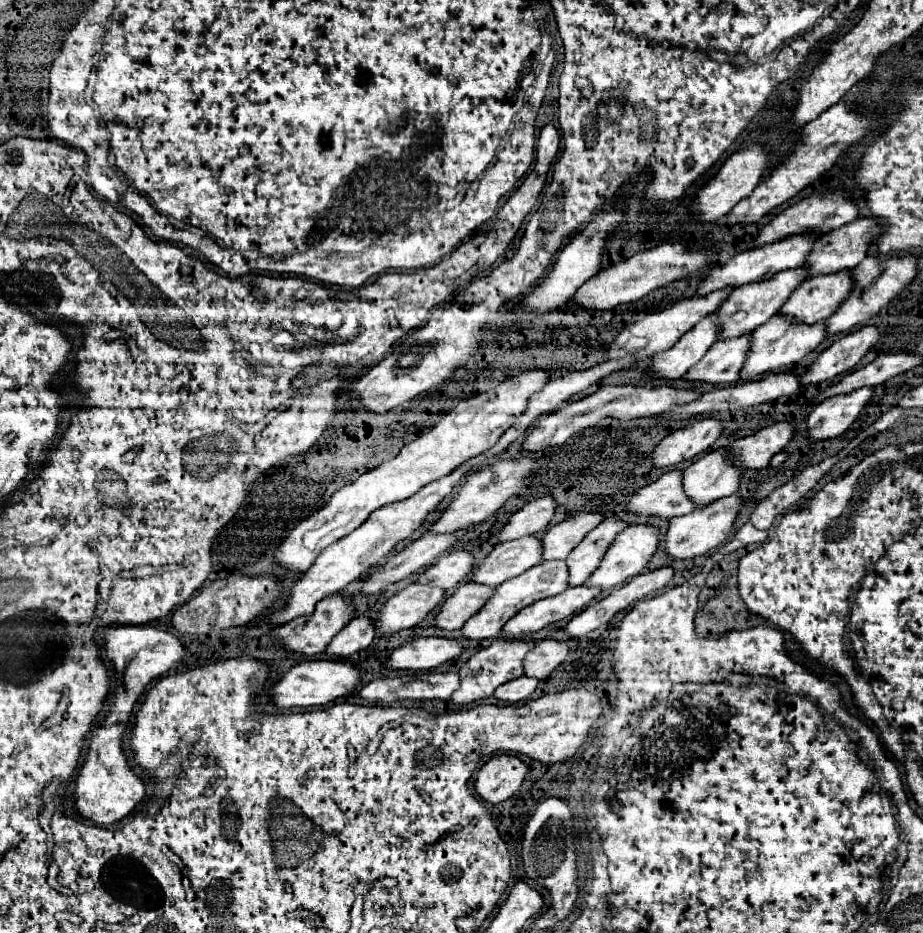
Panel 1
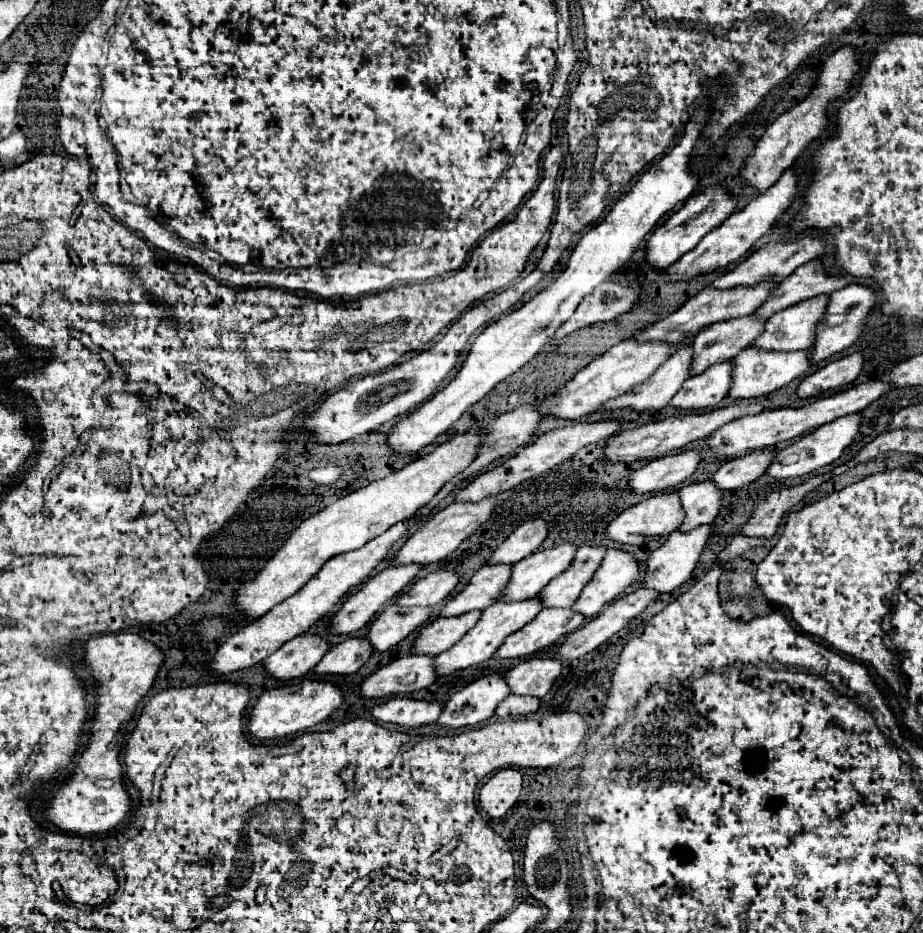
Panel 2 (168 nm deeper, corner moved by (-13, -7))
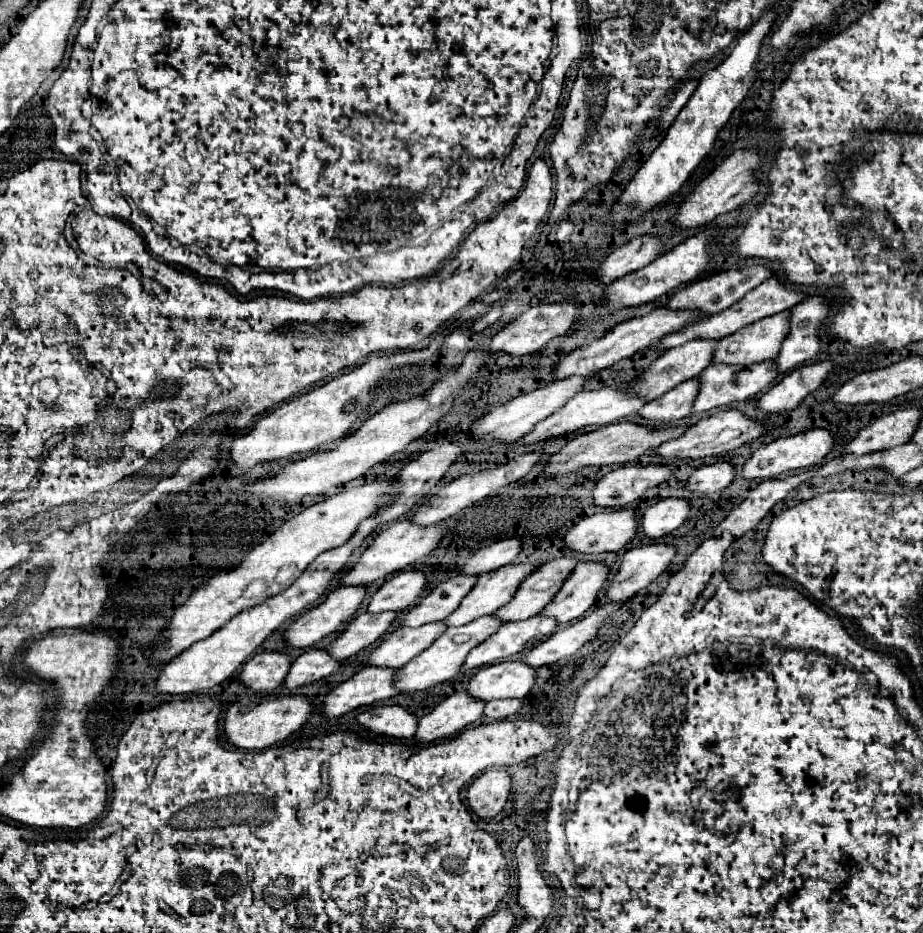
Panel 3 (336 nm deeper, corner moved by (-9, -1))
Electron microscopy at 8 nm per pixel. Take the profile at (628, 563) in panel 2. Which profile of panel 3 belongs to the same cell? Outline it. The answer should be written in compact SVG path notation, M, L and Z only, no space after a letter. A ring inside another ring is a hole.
M576 562L570 576L564 580L560 592L540 612L542 616L554 618L558 624L578 620L598 598L598 592L608 580L606 564L598 562Z

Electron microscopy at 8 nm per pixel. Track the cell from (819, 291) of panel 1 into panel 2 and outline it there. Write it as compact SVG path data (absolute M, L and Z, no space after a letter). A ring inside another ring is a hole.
M814 296L798 302L786 310L776 312L768 324L764 334L756 338L752 344L764 350L808 350L814 346L816 328L826 316L828 296Z

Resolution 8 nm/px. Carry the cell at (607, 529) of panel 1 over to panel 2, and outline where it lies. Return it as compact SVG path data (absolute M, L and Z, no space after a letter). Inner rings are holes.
M582 544L578 554L564 574L550 580L548 586L540 592L546 608L572 608L574 602L580 598L580 592L590 582L594 572L598 570L602 558L606 554L604 546L590 546Z

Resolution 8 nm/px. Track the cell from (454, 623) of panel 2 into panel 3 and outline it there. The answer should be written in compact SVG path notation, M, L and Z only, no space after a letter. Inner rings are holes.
M442 622L424 624L422 628L398 628L382 638L382 642L368 656L366 666L400 668L424 652L444 630L446 628L442 628Z

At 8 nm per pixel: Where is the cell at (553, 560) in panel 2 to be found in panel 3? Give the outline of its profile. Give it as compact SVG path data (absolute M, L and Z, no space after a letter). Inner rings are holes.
M518 564L490 572L490 576L480 576L460 606L442 622L452 628L470 624L472 620L486 614L494 614L498 608L502 608L502 604L506 604L506 600L510 600L510 596L514 596L514 588L518 588L522 576L532 570L534 564Z

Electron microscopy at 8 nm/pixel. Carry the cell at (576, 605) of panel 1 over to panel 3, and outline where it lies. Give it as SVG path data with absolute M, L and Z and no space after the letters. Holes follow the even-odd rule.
M536 614L532 620L502 624L490 638L486 638L482 644L478 644L478 648L474 648L466 656L460 672L482 668L494 662L504 662L510 656L526 648L532 648L534 644L552 636L554 628L556 628L556 620L550 620L540 614Z

